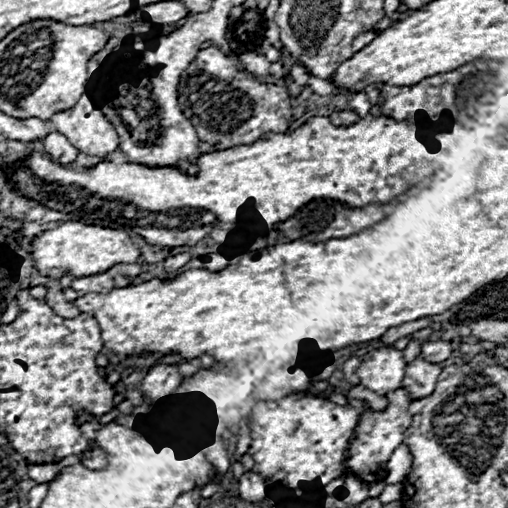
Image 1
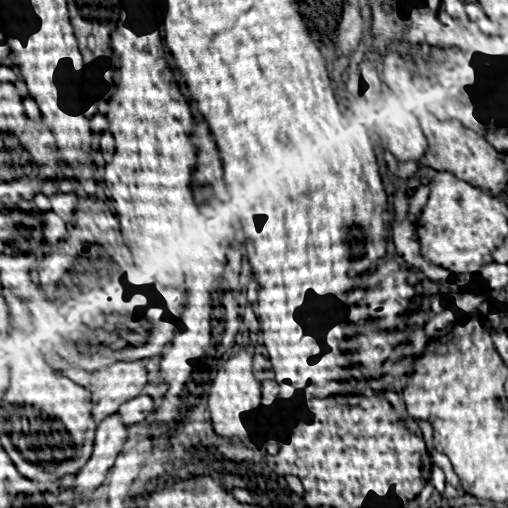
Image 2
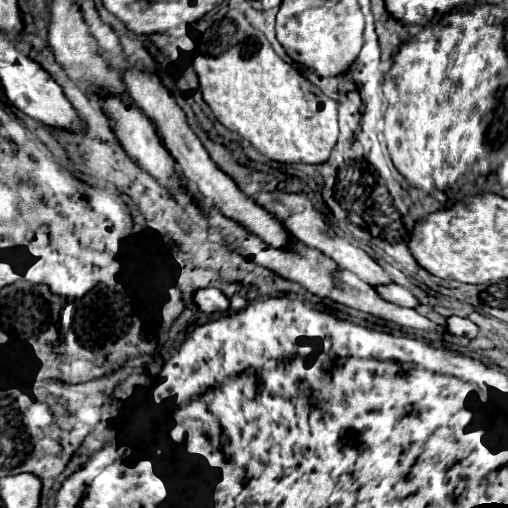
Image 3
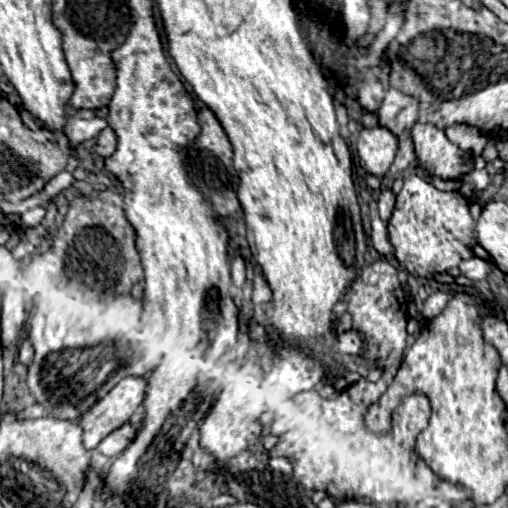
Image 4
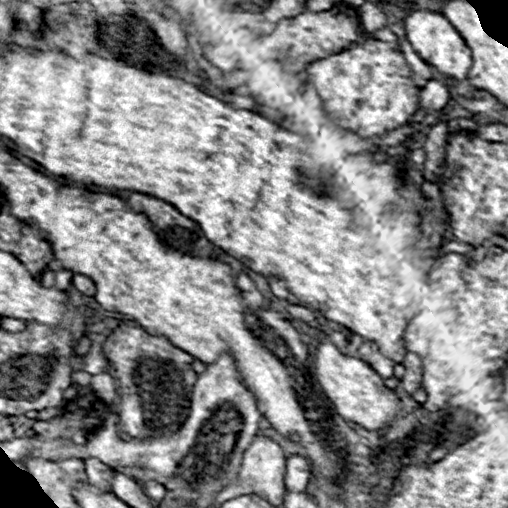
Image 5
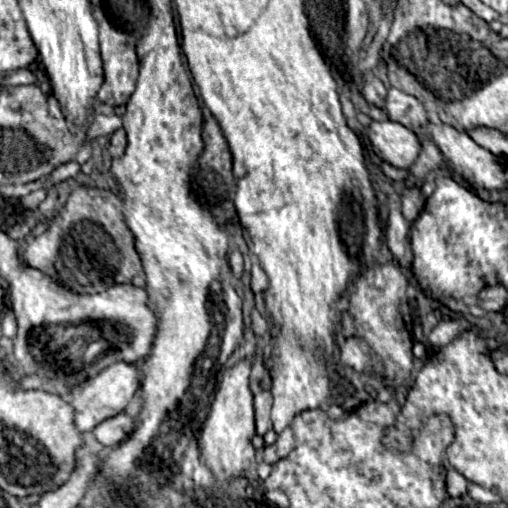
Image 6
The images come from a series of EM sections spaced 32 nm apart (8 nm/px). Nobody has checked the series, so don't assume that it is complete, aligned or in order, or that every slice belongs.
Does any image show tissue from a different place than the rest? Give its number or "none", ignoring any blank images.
3

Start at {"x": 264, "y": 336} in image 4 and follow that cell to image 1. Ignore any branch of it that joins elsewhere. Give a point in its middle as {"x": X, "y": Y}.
{"x": 172, "y": 264}

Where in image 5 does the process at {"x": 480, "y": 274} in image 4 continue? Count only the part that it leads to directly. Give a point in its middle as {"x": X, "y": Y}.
{"x": 435, "y": 95}

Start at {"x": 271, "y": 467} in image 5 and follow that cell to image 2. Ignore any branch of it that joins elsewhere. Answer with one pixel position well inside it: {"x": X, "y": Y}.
{"x": 118, "y": 384}

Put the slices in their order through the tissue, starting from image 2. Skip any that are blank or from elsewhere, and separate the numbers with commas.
2, 5, 1, 6, 4

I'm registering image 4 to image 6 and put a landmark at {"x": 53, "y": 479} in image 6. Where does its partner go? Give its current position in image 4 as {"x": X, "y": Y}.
{"x": 61, "y": 503}

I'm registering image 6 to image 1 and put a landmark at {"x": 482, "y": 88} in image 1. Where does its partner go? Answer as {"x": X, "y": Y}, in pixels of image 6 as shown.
{"x": 114, "y": 2}

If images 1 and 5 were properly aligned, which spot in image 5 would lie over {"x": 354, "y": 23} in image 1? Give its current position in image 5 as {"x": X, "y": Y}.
{"x": 7, "y": 340}

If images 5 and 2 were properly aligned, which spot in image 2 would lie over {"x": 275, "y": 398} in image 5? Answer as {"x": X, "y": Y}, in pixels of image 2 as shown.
{"x": 182, "y": 352}

